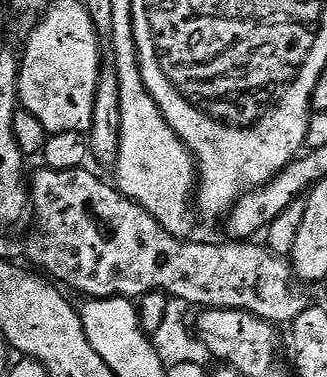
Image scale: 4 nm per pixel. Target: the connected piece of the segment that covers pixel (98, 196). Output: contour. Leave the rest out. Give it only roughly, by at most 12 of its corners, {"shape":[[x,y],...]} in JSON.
{"shape":[[91,169],[29,179],[32,268],[92,299],[162,293],[276,325],[290,258],[178,239]]}

